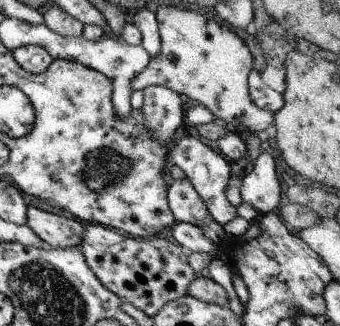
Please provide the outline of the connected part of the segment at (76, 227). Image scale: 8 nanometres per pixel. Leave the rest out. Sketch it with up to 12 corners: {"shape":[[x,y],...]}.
{"shape":[[33,206],[26,224],[51,248],[77,247],[84,223]]}

